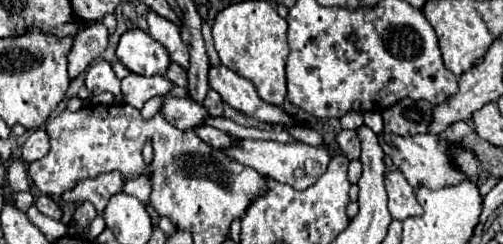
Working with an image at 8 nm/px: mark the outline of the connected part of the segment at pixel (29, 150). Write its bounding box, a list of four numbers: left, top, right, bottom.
[22,127,50,163]

